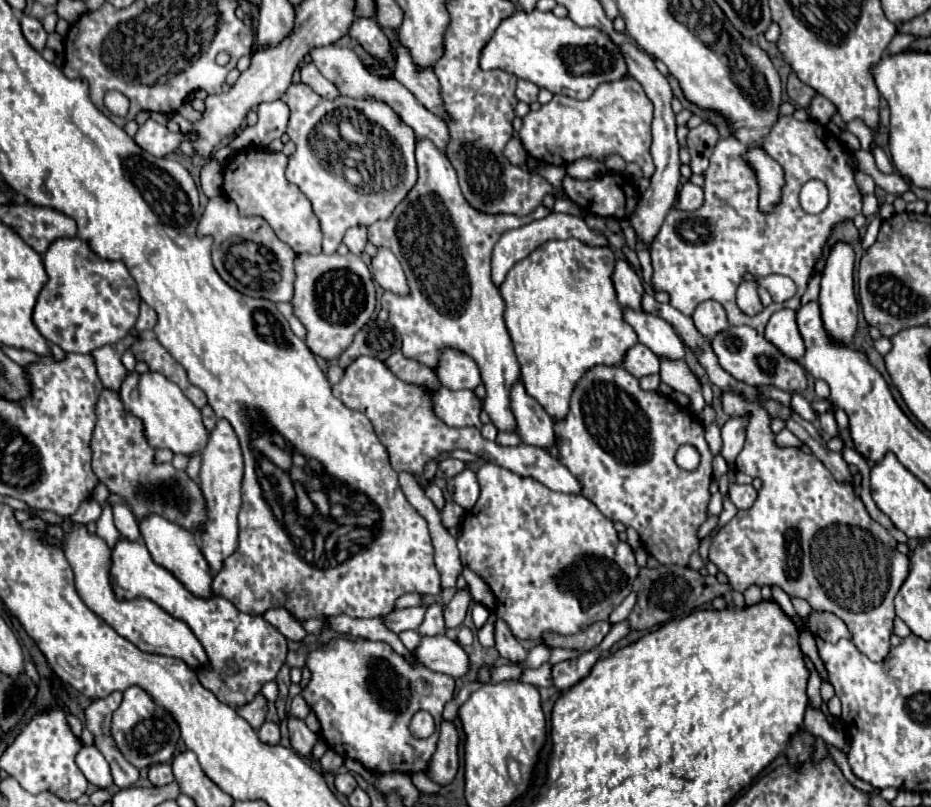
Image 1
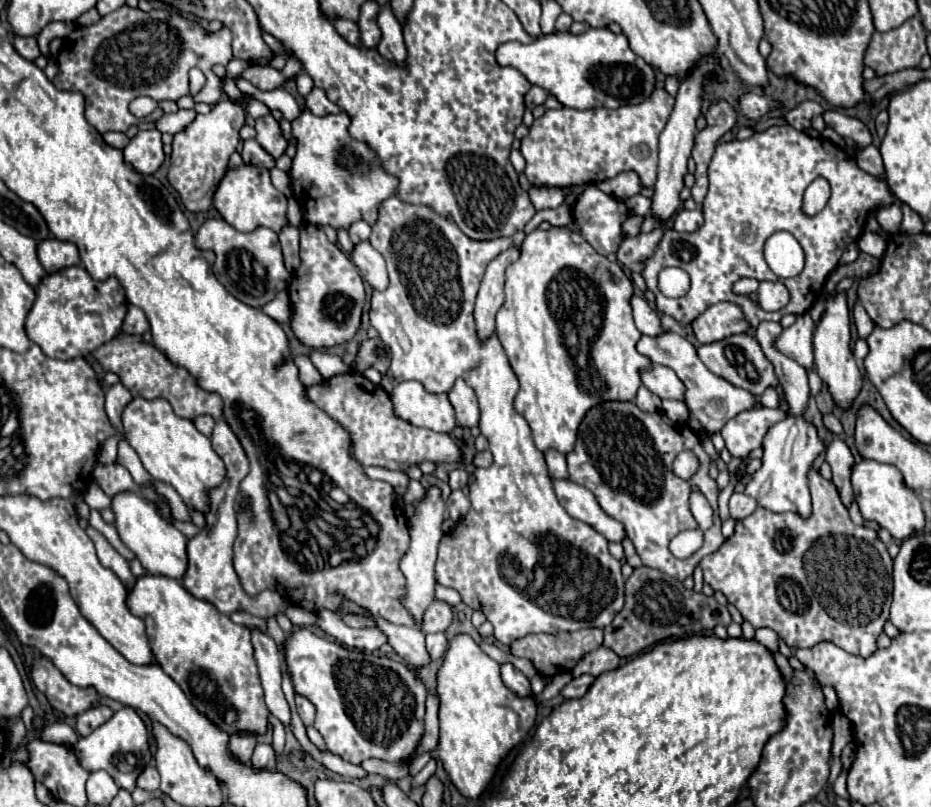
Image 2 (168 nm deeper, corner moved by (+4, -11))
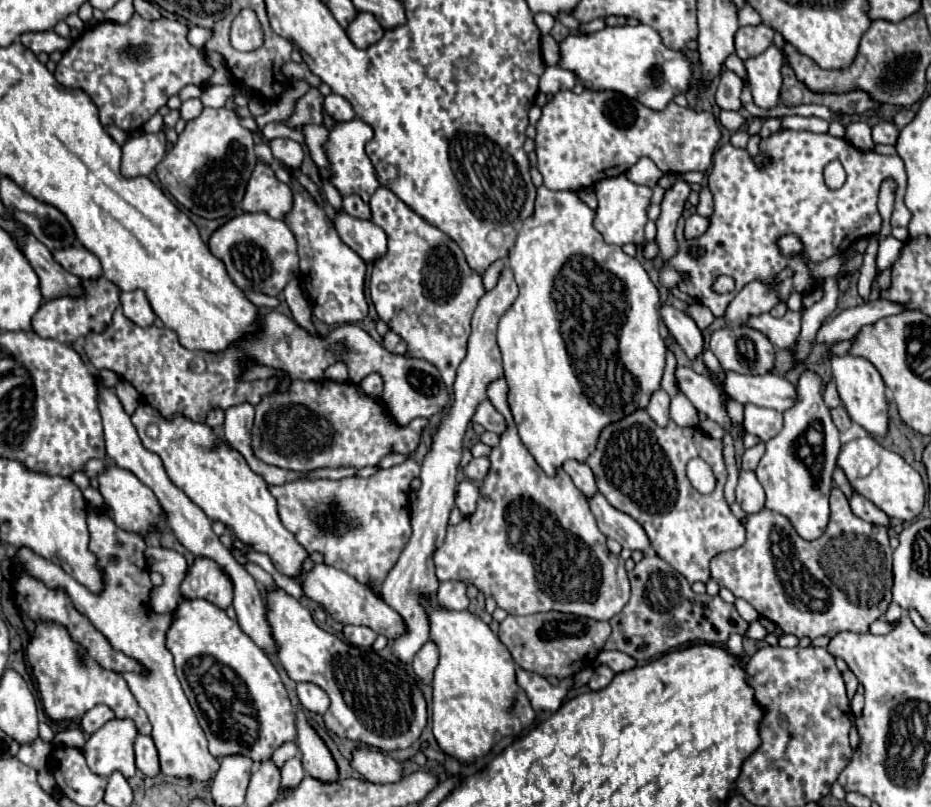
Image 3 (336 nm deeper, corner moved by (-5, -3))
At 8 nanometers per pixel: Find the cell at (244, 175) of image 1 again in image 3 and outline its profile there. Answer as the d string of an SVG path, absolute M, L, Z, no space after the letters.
M257 158L255 170L245 188L241 208L245 212L265 212L271 218L285 220L293 208L293 192L275 176L269 164Z

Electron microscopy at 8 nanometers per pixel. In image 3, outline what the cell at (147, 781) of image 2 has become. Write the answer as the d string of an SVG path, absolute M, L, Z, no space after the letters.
M137 736L137 742L135 742L135 758L137 758L137 768L149 776L149 778L155 778L159 772L161 772L161 766L159 766L159 754L157 754L157 748L151 740L151 736Z

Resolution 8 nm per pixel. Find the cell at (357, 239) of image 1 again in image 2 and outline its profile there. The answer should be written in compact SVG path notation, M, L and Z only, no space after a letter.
M354 222L354 224L348 228L348 234L350 234L350 240L352 240L354 244L358 244L358 242L368 240L370 230L372 230L372 226L370 226L368 222Z

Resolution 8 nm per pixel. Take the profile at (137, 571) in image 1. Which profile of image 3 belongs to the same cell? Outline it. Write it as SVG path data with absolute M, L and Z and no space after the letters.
M183 598L173 610L173 622L167 630L167 648L175 656L177 678L189 698L191 708L209 740L209 752L217 758L229 754L245 754L255 762L269 758L277 746L287 740L295 740L295 712L281 684L281 678L273 662L265 652L231 620L225 610L203 600L203 598Z

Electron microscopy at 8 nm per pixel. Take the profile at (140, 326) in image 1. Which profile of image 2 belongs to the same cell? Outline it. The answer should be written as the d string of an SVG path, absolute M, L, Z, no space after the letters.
M128 304L128 312L126 312L126 318L124 318L122 330L126 334L138 334L138 336L146 334L150 330L150 324L146 320L146 314L138 306Z

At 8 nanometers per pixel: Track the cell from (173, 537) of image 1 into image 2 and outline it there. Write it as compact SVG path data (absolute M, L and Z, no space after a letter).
M118 492L112 496L110 510L114 512L114 526L118 530L120 540L138 556L138 560L150 574L162 574L174 580L184 576L188 566L188 558L186 558L188 540L180 530L168 524L152 504L148 504L136 492Z

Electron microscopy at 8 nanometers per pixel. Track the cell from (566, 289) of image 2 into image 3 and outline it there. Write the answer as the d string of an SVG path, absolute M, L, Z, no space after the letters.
M539 186L537 198L535 198L535 214L533 214L533 218L525 220L525 226L521 228L521 234L517 236L515 248L509 254L509 266L515 274L517 284L519 284L519 298L513 302L513 306L499 320L497 342L499 342L501 354L503 354L505 378L509 382L509 406L511 406L519 436L521 436L525 448L533 454L537 464L549 476L553 476L555 470L567 458L575 458L579 462L585 462L585 458L595 450L597 434L609 422L615 422L617 418L623 418L625 414L631 414L637 408L645 408L649 404L653 390L659 388L663 368L665 368L667 348L659 336L659 314L657 314L659 292L653 286L649 274L645 272L645 268L641 266L639 260L627 256L619 246L611 246L601 238L601 234L593 228L593 214L595 212L587 204L583 204L575 192L553 192L545 186Z

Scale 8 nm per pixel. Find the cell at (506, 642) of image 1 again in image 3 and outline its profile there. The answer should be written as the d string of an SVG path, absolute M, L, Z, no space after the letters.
M517 668L517 684L527 692L527 698L535 712L541 712L541 710L555 712L563 704L569 688L575 684L575 676L565 678L559 684L551 684L547 682L547 678L535 672Z

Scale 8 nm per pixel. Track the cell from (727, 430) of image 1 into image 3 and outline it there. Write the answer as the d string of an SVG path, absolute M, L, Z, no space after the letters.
M747 404L745 406L745 432L757 436L759 440L767 442L773 438L783 426L783 414L771 408L761 408Z

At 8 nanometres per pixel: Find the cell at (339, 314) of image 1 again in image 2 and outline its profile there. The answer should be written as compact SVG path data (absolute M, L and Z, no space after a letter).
M300 224L300 266L294 272L288 294L292 302L292 330L304 346L330 348L356 334L366 300L364 282L354 262L318 226Z

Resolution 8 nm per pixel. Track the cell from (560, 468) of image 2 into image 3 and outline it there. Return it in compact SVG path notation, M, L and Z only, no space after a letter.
M565 460L563 470L571 476L573 484L575 484L575 486L585 494L585 496L593 496L593 494L597 492L593 472L589 470L589 466L587 466L587 464L577 462L577 460Z

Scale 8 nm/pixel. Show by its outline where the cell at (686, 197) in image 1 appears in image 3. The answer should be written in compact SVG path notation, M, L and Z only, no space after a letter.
M691 214L687 220L685 220L685 238L697 238L701 236L709 226L709 220L705 216L699 216L699 214Z

